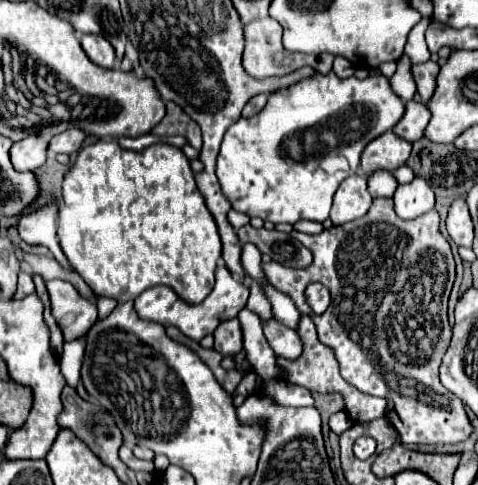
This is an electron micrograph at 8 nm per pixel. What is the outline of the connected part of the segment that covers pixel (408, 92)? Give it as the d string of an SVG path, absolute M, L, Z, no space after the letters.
M403 54L397 61L397 70L394 75L389 78L390 85L401 97L404 102L408 102L414 98L417 91L413 75L411 73L412 63L410 59Z

